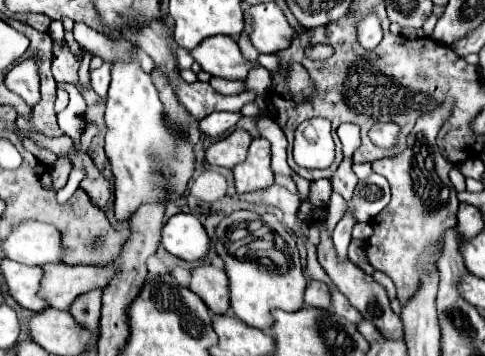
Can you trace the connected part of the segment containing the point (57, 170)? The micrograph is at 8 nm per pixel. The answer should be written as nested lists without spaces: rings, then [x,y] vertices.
[[[66,157],[58,159],[50,168],[52,176],[52,189],[62,189],[66,185],[70,174],[70,161]]]

